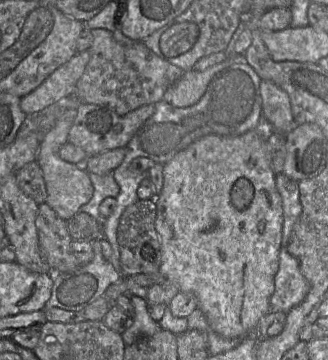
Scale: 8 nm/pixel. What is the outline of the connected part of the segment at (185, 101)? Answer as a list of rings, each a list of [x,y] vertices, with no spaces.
[[[235,54],[227,57],[204,71],[184,71],[164,93],[163,100],[174,107],[189,107],[196,104],[204,95],[213,76],[224,68],[237,63],[246,62],[244,54]]]

